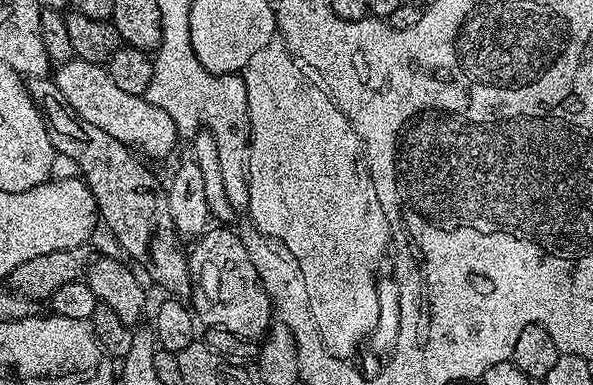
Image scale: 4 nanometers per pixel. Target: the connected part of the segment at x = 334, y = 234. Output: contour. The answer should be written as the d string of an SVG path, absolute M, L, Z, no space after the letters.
M279 48L262 50L253 55L242 74L247 78L247 90L251 90L251 122L255 122L255 150L251 150L251 199L245 207L251 213L251 226L268 240L280 238L282 249L295 260L303 262L302 275L305 278L306 291L309 294L309 307L313 310L313 318L323 330L327 346L331 353L352 360L356 349L361 348L358 341L372 337L375 331L375 286L371 286L371 266L375 266L375 258L379 258L379 250L383 250L383 238L387 238L387 225L384 222L383 210L379 210L379 202L375 202L375 190L371 190L371 182L367 182L367 174L363 174L363 162L359 162L359 151L363 149L361 142L355 142L357 132L348 129L347 123L339 114L335 114L334 106L319 94L319 90L311 90L303 78L299 78L299 70L287 58L283 58Z

